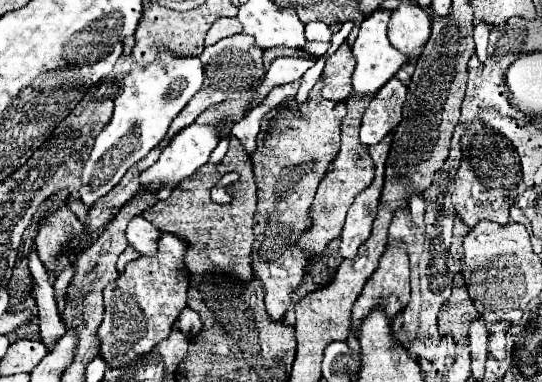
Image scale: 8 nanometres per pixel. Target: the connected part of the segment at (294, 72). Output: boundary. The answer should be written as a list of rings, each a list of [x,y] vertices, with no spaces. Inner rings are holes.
[[[279,57],[279,59],[275,59],[273,63],[271,63],[271,67],[269,67],[269,71],[267,71],[267,77],[263,79],[263,83],[259,85],[259,89],[257,89],[257,93],[255,93],[255,99],[251,99],[251,105],[247,107],[247,109],[251,109],[251,107],[255,107],[257,103],[261,103],[263,101],[263,97],[275,87],[275,85],[283,85],[283,83],[293,83],[293,81],[299,81],[301,79],[301,75],[313,65],[315,61],[309,61],[309,59],[297,59],[297,57]]]

